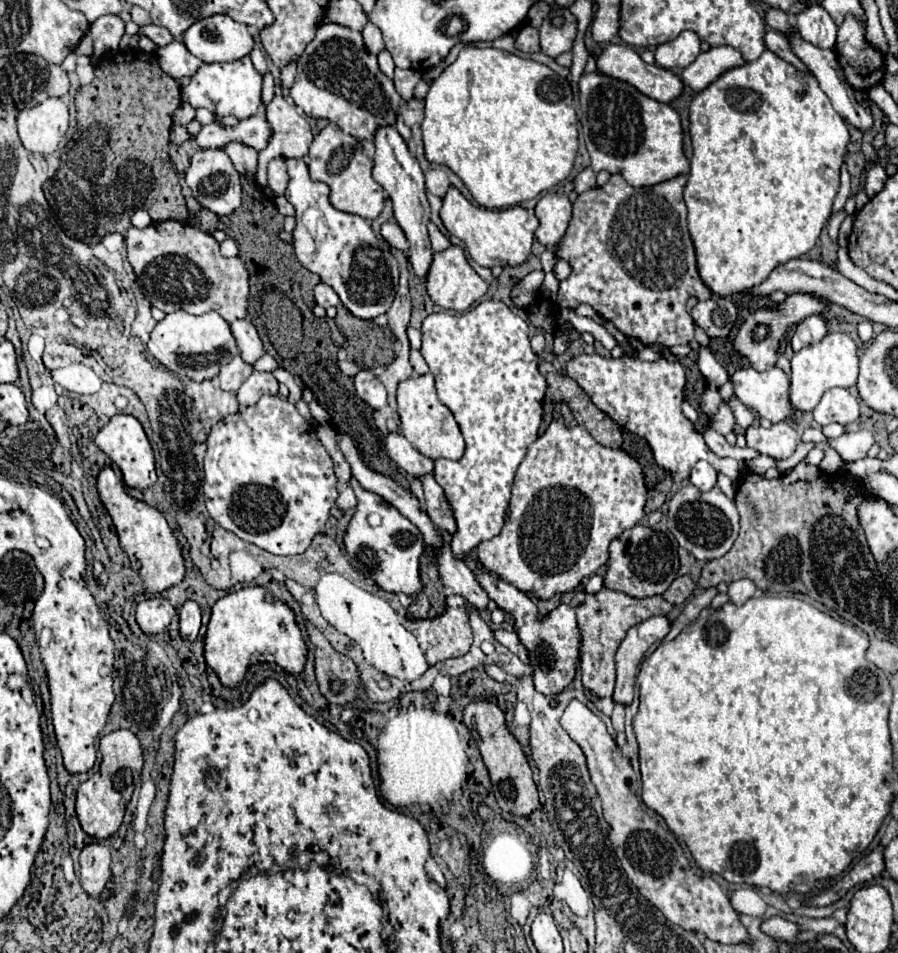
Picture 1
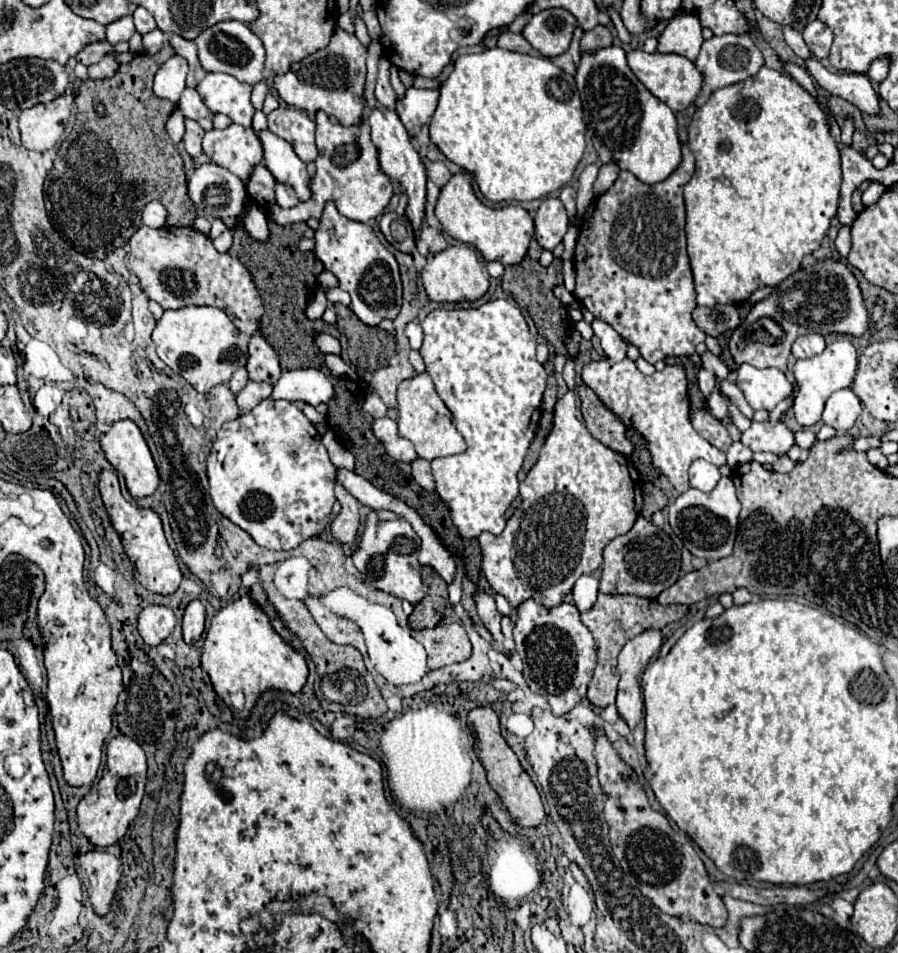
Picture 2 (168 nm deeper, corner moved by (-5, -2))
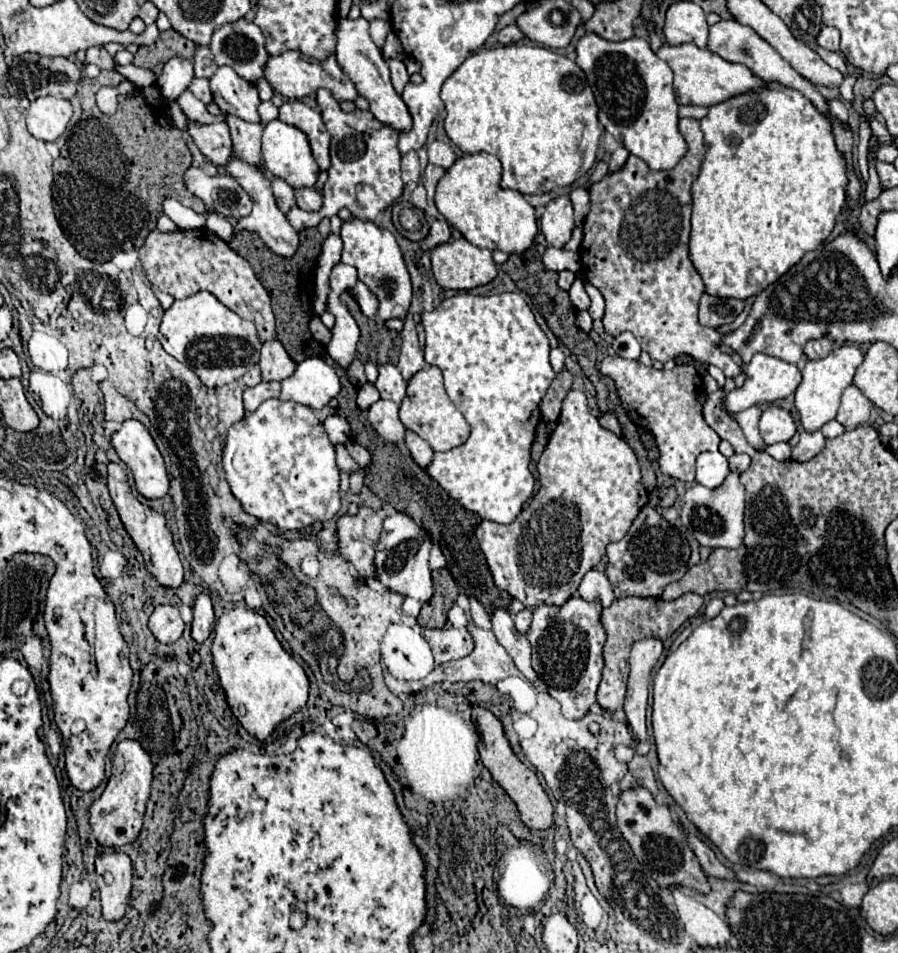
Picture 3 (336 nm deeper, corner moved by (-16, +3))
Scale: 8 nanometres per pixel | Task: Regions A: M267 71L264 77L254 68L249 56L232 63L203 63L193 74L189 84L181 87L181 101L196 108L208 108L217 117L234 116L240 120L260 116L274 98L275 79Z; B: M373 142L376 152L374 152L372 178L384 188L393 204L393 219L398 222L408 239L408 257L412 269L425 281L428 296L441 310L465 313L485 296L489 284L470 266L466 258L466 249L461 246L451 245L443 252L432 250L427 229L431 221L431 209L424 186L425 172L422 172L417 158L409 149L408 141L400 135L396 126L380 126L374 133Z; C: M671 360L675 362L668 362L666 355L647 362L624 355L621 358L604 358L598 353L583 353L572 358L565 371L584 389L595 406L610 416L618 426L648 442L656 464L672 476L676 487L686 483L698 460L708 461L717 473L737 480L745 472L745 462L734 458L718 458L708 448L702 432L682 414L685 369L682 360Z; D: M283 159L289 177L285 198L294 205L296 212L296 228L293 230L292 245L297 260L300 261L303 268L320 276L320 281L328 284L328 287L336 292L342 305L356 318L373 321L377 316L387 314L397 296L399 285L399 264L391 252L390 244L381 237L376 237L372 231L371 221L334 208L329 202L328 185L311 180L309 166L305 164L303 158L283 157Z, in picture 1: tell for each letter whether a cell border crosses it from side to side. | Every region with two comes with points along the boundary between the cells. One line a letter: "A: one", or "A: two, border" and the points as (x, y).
A: two, border (263, 77), (259, 94), (260, 108), (262, 110)
B: two, border (435, 252), (431, 257), (424, 279)
C: one
D: one

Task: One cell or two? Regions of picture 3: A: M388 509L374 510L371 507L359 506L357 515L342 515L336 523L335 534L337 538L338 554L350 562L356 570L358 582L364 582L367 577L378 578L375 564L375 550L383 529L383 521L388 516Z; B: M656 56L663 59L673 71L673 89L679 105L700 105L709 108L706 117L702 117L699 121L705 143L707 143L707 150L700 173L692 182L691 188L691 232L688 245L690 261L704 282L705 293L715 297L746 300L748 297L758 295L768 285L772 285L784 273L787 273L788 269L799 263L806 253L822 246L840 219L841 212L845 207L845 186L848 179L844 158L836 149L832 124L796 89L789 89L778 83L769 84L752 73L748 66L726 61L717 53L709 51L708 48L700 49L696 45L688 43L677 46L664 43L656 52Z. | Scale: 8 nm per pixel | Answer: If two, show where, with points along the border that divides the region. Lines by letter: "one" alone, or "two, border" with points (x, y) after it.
A: one
B: two, border (769, 84), (763, 90), (731, 96), (722, 102), (713, 104), (709, 108)

